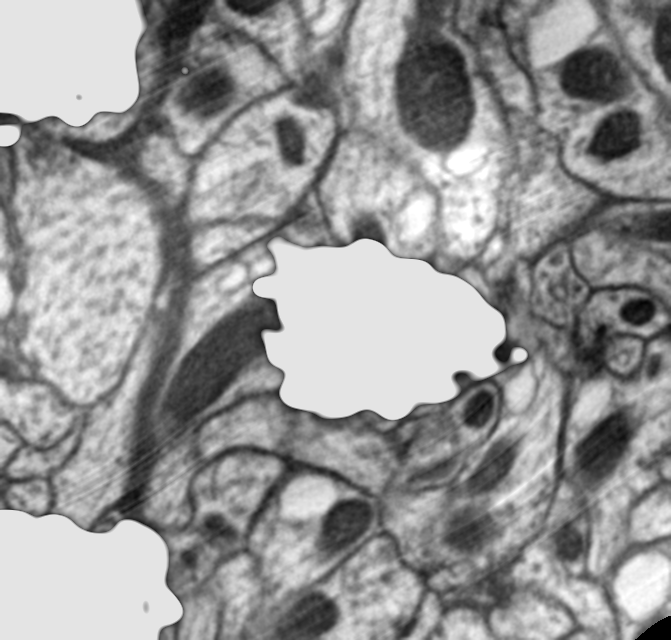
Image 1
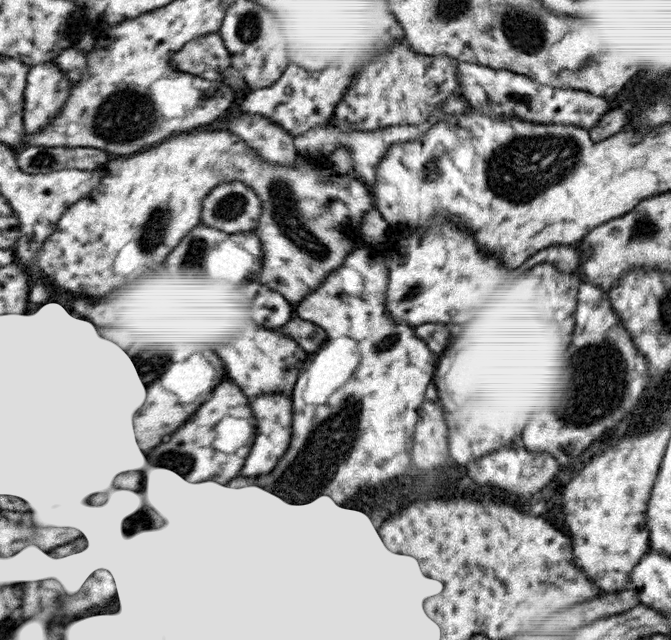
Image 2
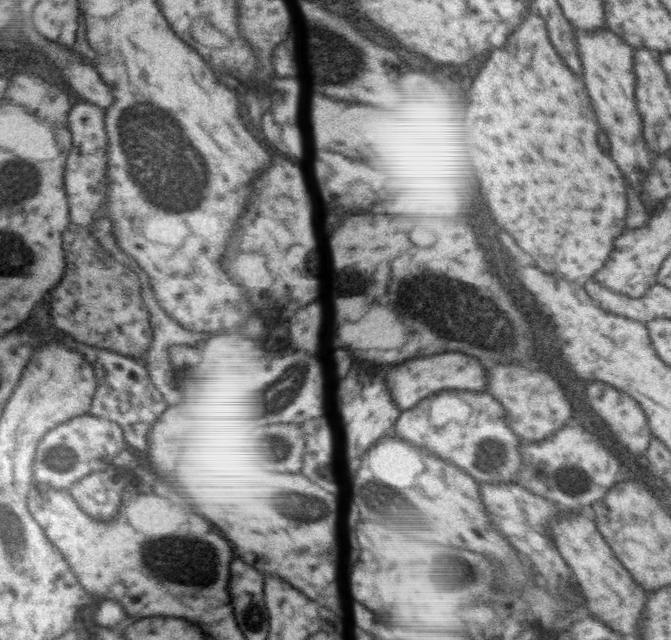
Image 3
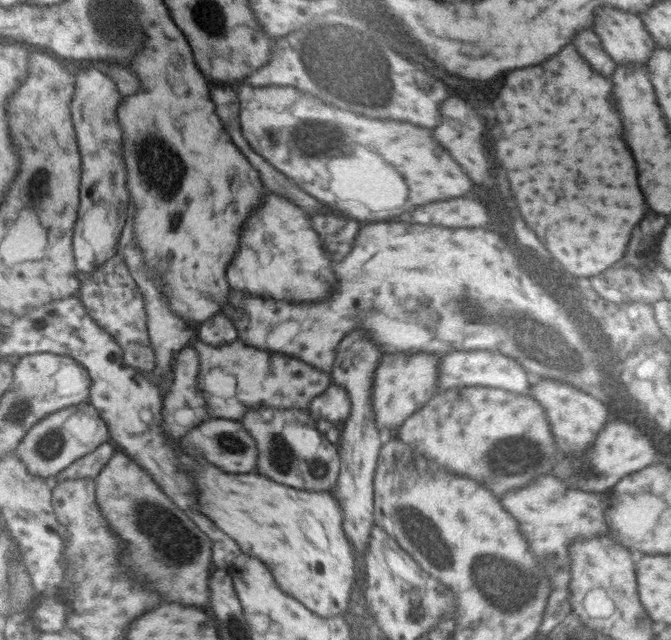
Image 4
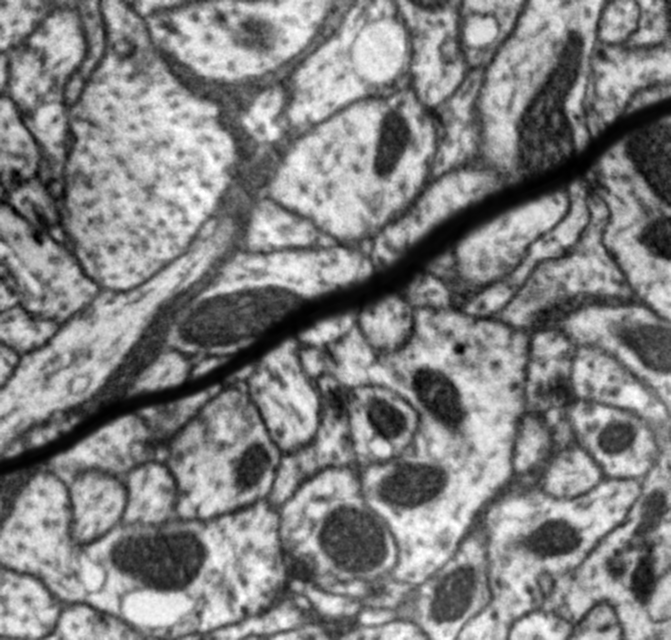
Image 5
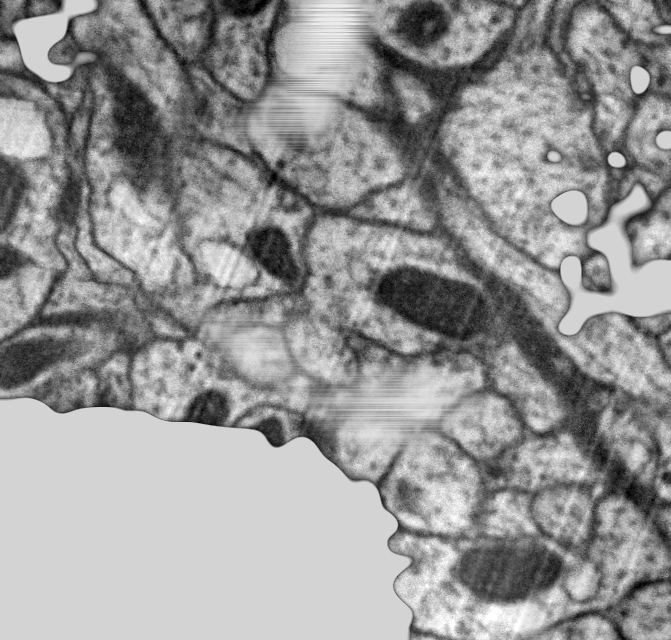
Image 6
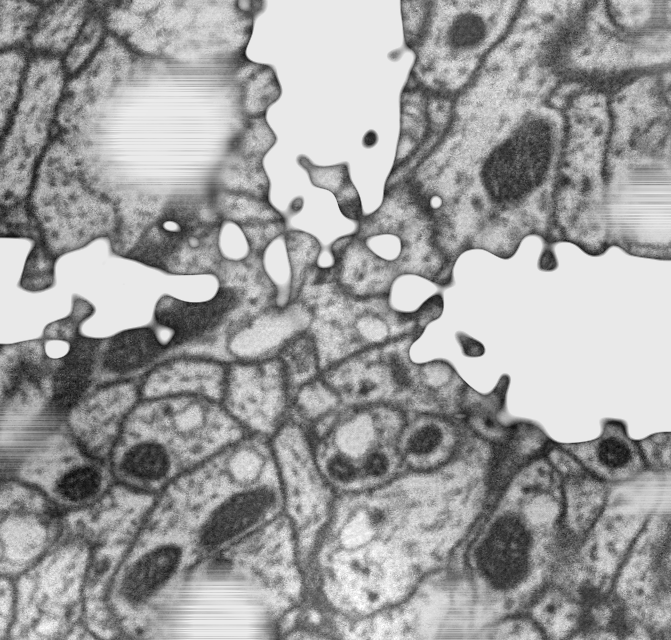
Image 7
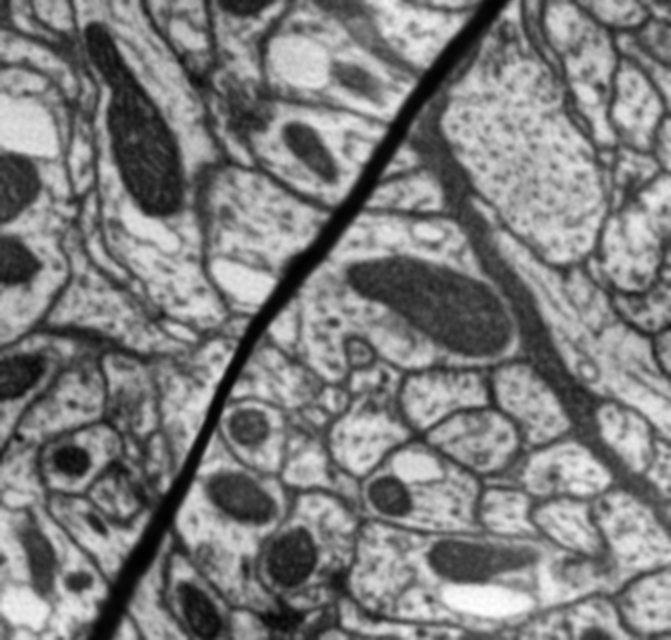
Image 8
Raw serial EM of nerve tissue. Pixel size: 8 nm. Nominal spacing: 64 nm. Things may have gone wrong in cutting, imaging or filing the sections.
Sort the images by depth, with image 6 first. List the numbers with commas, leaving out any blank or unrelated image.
6, 5, 8, 1, 3, 2, 7, 4

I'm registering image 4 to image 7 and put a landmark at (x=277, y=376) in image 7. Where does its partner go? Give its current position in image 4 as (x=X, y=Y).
(x=373, y=373)

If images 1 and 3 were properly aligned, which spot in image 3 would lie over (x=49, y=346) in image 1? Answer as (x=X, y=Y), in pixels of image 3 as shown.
(x=597, y=211)

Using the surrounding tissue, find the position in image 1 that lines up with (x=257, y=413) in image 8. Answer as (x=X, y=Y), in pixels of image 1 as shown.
(x=466, y=403)

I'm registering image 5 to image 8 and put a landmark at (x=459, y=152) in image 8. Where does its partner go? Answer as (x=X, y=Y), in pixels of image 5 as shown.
(x=214, y=180)

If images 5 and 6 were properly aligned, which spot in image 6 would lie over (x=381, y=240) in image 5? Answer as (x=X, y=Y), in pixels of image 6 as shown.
(x=304, y=205)

